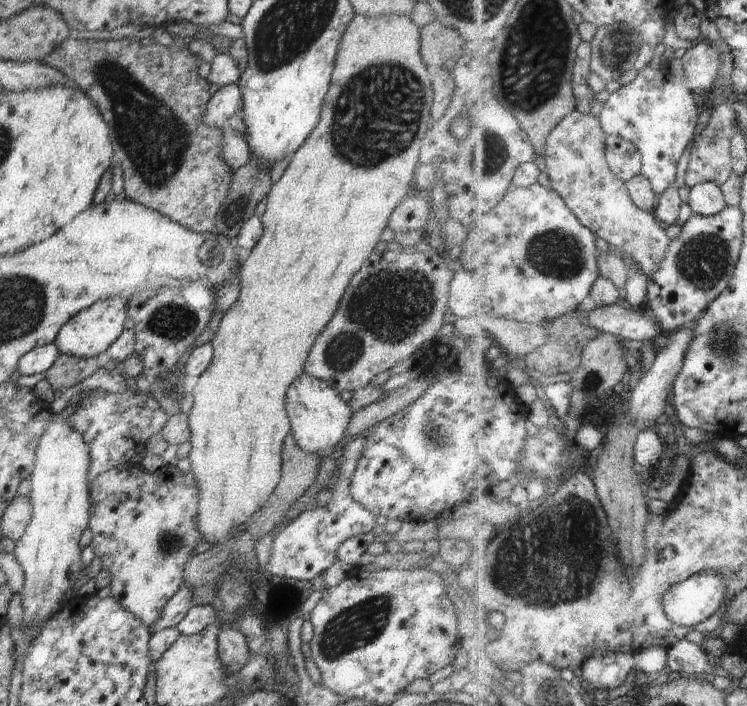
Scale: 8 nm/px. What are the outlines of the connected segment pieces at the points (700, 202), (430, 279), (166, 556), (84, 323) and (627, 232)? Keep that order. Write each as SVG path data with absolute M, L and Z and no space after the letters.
M715 182L698 184L691 189L689 203L699 215L717 215L729 205L723 187Z
M431 249L428 252L420 252L419 250L415 252L402 252L402 250L394 252L386 250L384 253L372 252L364 262L362 268L356 272L355 276L352 276L352 280L350 280L350 284L348 284L348 288L346 288L344 296L342 296L340 304L338 304L338 310L332 316L334 320L330 320L324 330L316 336L316 341L310 350L303 372L306 372L308 376L324 381L339 394L344 390L355 393L357 389L367 386L378 374L386 372L386 370L391 370L398 362L409 358L423 346L426 346L426 344L440 341L438 333L444 324L444 315L448 314L447 302L449 300L449 288L454 274L454 267L452 267L452 270L448 270L448 266L446 266L444 260L437 252L433 252Z
M124 462L115 468L109 469L105 474L100 474L94 480L90 481L90 501L91 501L91 518L89 522L89 532L92 534L92 539L90 542L90 548L94 556L100 557L101 560L101 570L105 570L110 575L110 585L112 590L112 598L118 602L123 608L126 608L129 612L132 612L142 624L148 629L152 628L152 624L156 624L164 612L168 602L172 599L174 594L178 593L178 590L184 586L184 568L186 564L190 562L195 554L195 548L199 542L203 541L204 538L200 536L198 532L198 502L200 490L198 489L198 484L196 484L196 478L194 474L190 472L182 472L176 466L162 466L156 472L149 473L141 465L133 465L129 462Z
M111 297L92 304L76 316L72 316L60 328L56 339L53 341L61 354L70 354L81 358L99 356L104 353L114 340L124 332L124 325L128 318L128 302L124 298Z
M578 108L552 131L542 162L552 180L552 186L567 200L568 206L579 216L579 220L609 242L613 249L625 256L631 256L640 264L645 274L650 276L661 268L673 239L670 237L668 226L663 224L654 212L640 208L632 198L627 181L616 176L612 170L607 157L608 137L599 117L582 112Z

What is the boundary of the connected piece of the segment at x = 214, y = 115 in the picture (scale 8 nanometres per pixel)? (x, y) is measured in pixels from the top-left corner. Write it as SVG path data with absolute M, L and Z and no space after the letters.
M237 83L221 87L208 102L206 112L204 112L204 124L219 128L227 126L228 120L234 114L242 118L242 100L242 94Z

